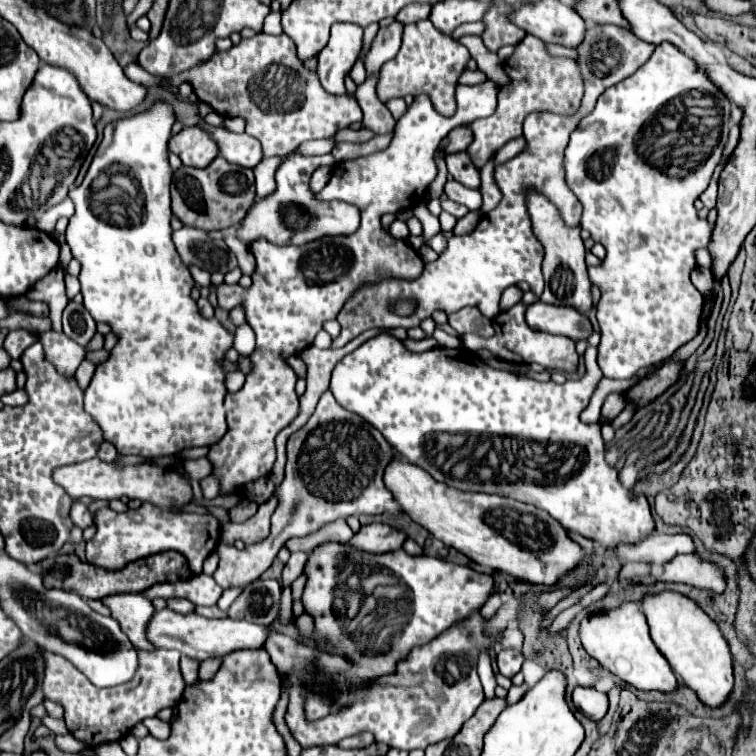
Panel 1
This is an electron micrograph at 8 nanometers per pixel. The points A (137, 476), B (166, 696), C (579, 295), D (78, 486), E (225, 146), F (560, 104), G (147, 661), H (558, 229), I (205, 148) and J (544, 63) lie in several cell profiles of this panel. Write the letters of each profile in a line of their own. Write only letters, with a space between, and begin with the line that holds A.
A D
B G
C H
E
F J
I

